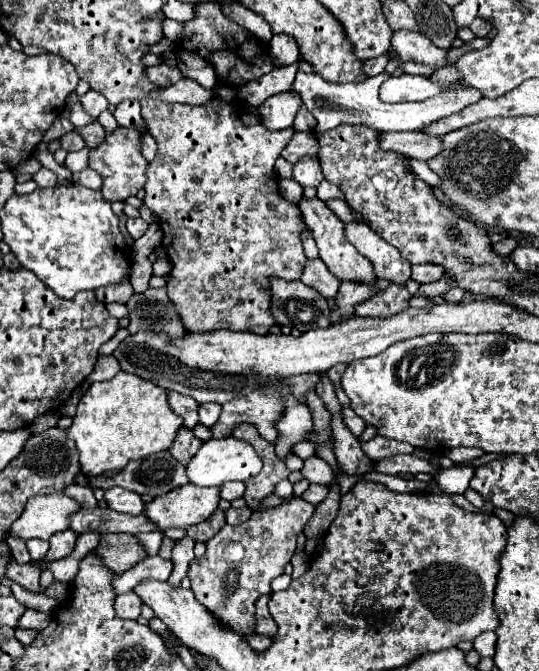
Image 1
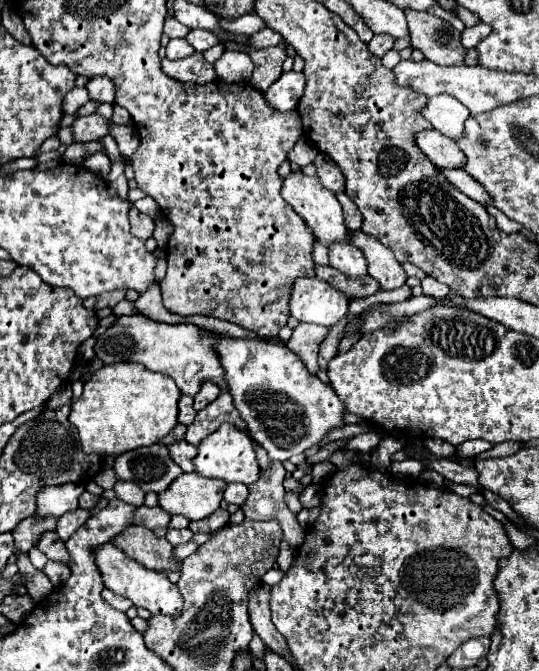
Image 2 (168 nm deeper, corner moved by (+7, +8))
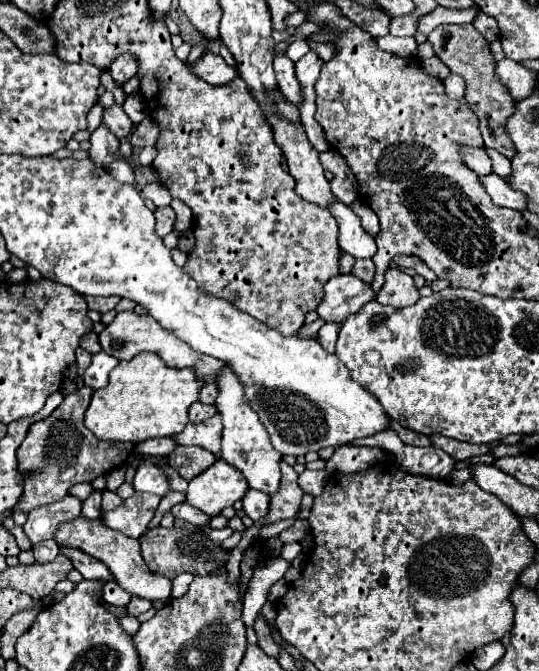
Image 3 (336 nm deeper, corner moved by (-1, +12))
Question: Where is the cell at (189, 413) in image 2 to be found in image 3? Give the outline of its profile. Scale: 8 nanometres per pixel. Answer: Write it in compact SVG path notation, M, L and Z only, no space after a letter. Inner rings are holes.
M194 402L190 406L190 422L202 422L202 420L214 416L216 412L218 412L216 406L204 406L202 402Z

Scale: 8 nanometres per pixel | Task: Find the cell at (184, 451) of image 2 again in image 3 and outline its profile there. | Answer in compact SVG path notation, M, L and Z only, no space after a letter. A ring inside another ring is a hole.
M176 446L168 456L168 464L186 480L192 480L200 472L208 470L214 462L214 454L200 446Z

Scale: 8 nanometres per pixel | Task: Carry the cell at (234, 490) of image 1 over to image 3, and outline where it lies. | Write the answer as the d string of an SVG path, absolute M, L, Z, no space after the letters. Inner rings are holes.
M248 490L246 492L246 496L244 496L244 512L254 520L254 522L258 522L258 520L262 520L264 516L268 516L268 494L264 494L264 492L258 492L258 490Z

